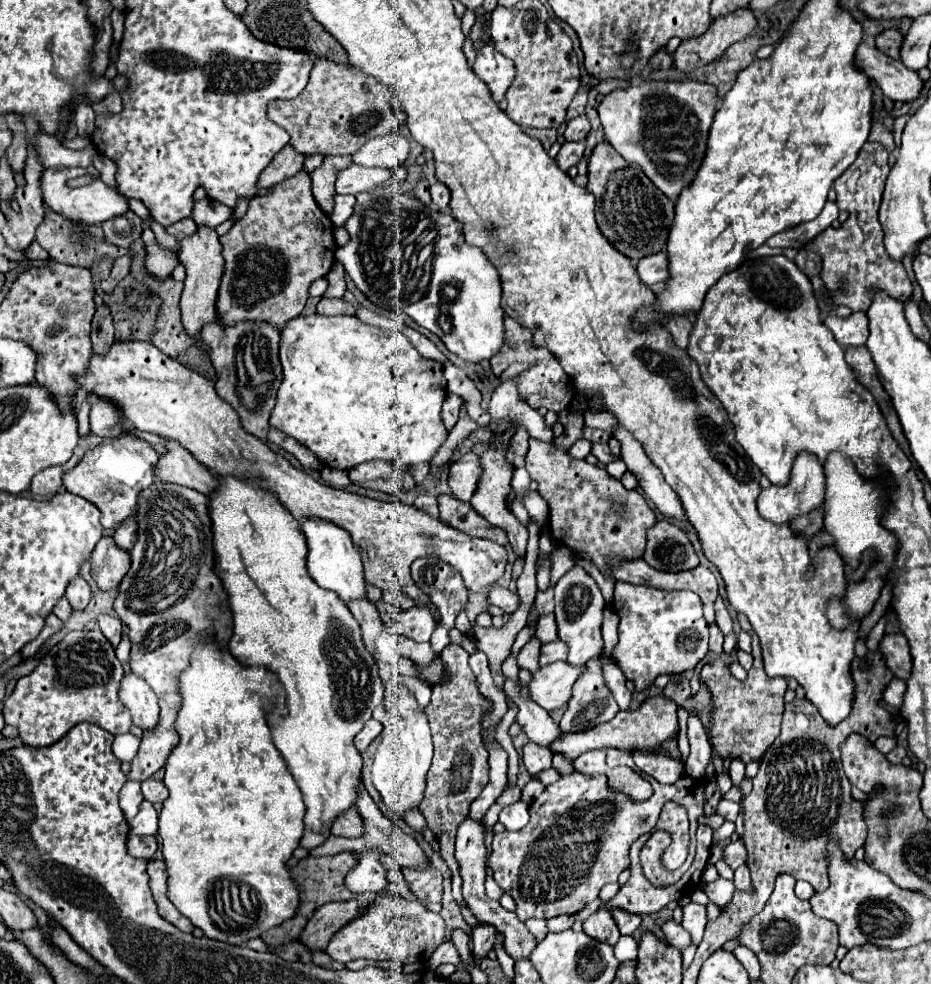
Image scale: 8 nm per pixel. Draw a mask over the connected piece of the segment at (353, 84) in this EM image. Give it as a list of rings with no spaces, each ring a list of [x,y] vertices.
[[[318,60],[312,68],[310,82],[308,86],[300,92],[296,100],[276,100],[268,106],[268,116],[276,124],[280,124],[288,134],[290,134],[290,144],[298,154],[348,154],[352,156],[366,140],[374,136],[384,136],[396,130],[398,126],[404,124],[406,116],[390,104],[392,92],[380,84],[376,78],[366,76],[364,72],[356,70],[354,66],[344,66],[344,64],[334,64],[330,60]]]

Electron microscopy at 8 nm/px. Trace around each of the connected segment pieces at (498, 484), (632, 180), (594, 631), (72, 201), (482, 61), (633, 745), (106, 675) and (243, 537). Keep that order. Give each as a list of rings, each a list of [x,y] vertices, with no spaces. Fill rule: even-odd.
[[[510,428],[508,432],[500,434],[496,438],[496,442],[492,446],[486,446],[484,454],[480,456],[480,464],[482,464],[482,476],[478,480],[478,488],[476,488],[476,494],[472,496],[470,504],[476,508],[476,512],[480,512],[490,524],[502,528],[506,534],[508,534],[508,540],[510,544],[514,546],[514,550],[520,554],[520,558],[524,558],[524,550],[526,550],[526,542],[528,542],[528,530],[526,526],[510,512],[508,508],[508,492],[510,492],[510,480],[512,480],[512,474],[514,474],[514,464],[506,460],[506,452],[510,448],[510,442],[512,442],[512,436],[514,436],[514,428]]]
[[[608,142],[594,148],[588,160],[586,190],[596,196],[596,224],[612,246],[628,256],[634,264],[666,246],[670,226],[674,220],[674,202],[654,188],[640,166],[628,164]]]
[[[574,566],[566,576],[562,576],[556,584],[556,624],[558,624],[558,638],[568,644],[568,664],[584,666],[594,654],[602,650],[602,612],[604,612],[604,598],[596,582],[580,568]]]
[[[88,166],[88,168],[46,168],[42,174],[42,192],[44,192],[44,200],[48,202],[48,206],[54,212],[58,212],[66,220],[74,220],[74,222],[100,224],[104,220],[112,220],[116,216],[122,216],[124,212],[130,210],[128,198],[124,194],[120,194],[116,188],[104,184],[94,166]],[[84,174],[94,174],[96,180],[84,188],[70,188],[68,186],[68,180],[84,176]]]
[[[488,42],[488,44],[484,44],[484,48],[478,50],[478,58],[476,58],[472,70],[488,86],[494,102],[498,106],[502,106],[504,94],[508,92],[508,88],[514,80],[512,60],[504,58],[500,52],[494,50],[494,44]]]
[[[664,696],[650,698],[648,702],[642,704],[638,710],[630,712],[618,712],[610,722],[598,724],[596,728],[584,730],[584,732],[564,732],[560,734],[548,748],[554,754],[562,754],[568,760],[576,760],[576,756],[588,752],[588,750],[608,750],[608,748],[618,748],[618,750],[628,750],[628,752],[666,752],[662,748],[662,742],[676,738],[680,732],[678,716],[676,716],[676,704]]]
[[[98,628],[68,632],[30,676],[16,682],[14,692],[4,700],[4,720],[18,728],[26,746],[34,748],[52,746],[80,722],[92,722],[110,734],[128,732],[132,720],[118,698],[122,672],[112,644]]]
[[[238,476],[220,478],[220,486],[208,496],[208,516],[212,520],[214,534],[216,574],[228,592],[228,604],[234,616],[234,634],[228,650],[238,662],[252,668],[266,668],[278,676],[286,694],[288,714],[278,716],[274,710],[268,710],[266,722],[270,724],[274,746],[280,750],[288,770],[292,770],[292,776],[304,794],[306,826],[314,832],[328,832],[332,820],[354,806],[356,786],[362,782],[362,756],[352,746],[352,740],[372,716],[372,710],[384,700],[378,666],[362,642],[356,618],[344,604],[366,594],[362,560],[344,528],[340,530],[340,526],[320,518],[304,518],[302,532],[300,522],[290,516],[268,488]]]

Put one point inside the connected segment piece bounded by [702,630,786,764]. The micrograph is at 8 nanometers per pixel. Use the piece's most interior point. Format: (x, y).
(746, 717)

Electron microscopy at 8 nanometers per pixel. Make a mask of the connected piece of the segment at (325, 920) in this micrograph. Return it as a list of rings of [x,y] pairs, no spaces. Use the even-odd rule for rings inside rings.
[[[348,900],[348,902],[332,902],[318,908],[312,916],[312,920],[306,924],[300,942],[304,942],[310,948],[324,950],[330,942],[330,938],[344,928],[344,924],[350,924],[360,912],[368,908],[368,900]]]

